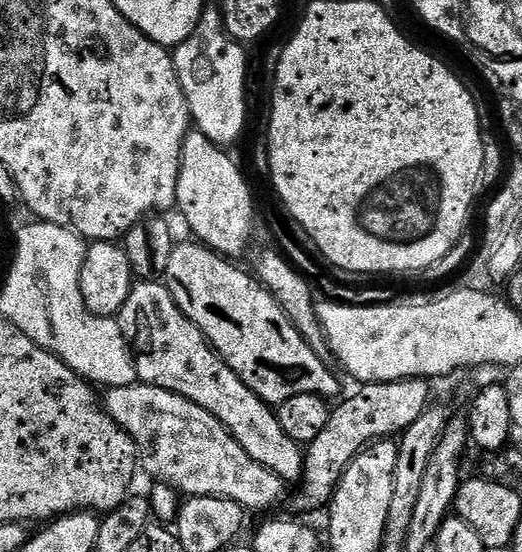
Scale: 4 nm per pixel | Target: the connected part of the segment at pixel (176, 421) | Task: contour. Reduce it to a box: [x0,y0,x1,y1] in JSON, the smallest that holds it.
[103,382,287,513]

